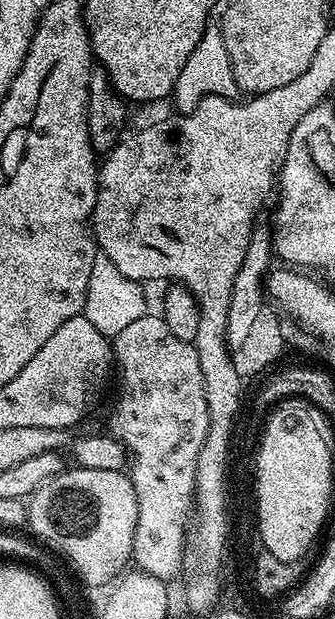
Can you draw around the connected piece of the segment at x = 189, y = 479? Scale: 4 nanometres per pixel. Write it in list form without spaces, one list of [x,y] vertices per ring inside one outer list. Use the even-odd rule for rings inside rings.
[[[147,312],[144,316],[140,316],[140,320],[132,320],[132,324],[128,324],[128,328],[123,328],[119,334],[113,335],[112,358],[116,363],[116,378],[117,374],[119,378],[119,398],[115,400],[114,407],[110,410],[108,433],[110,437],[115,438],[129,451],[128,473],[132,480],[132,488],[136,488],[136,504],[138,505],[132,562],[141,573],[151,574],[163,580],[171,580],[170,578],[176,577],[177,574],[179,577],[184,570],[184,551],[188,543],[188,527],[191,525],[192,515],[195,513],[194,477],[196,476],[196,464],[200,456],[200,448],[208,436],[208,428],[210,427],[210,413],[208,412],[208,400],[206,399],[206,381],[203,380],[202,373],[200,372],[198,350],[193,342],[185,342],[184,340],[179,340],[177,336],[172,336],[168,324],[164,324],[164,320],[157,313]]]

